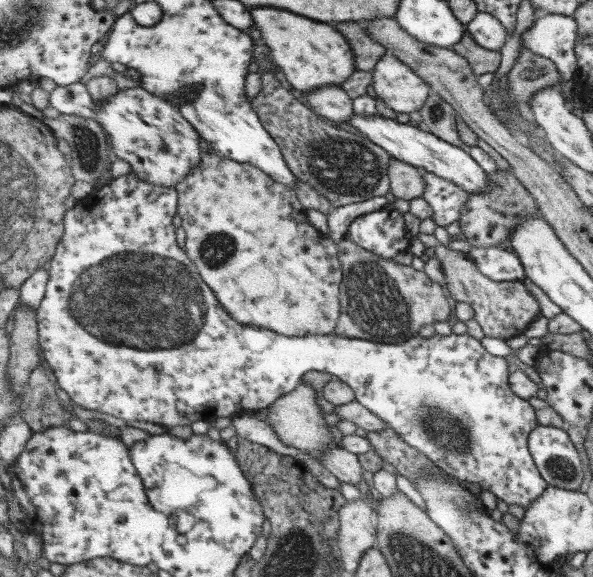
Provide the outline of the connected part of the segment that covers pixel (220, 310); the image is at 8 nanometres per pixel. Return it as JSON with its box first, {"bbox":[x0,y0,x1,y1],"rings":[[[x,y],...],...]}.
{"bbox":[38,172,547,509],"rings":[[[133,172],[118,178],[112,178],[108,184],[94,191],[90,196],[80,200],[74,209],[68,211],[65,225],[65,235],[58,245],[57,252],[52,258],[50,281],[47,292],[38,309],[39,343],[45,364],[54,371],[56,383],[67,392],[67,395],[85,409],[92,409],[119,417],[125,421],[149,421],[166,429],[176,425],[194,425],[196,421],[206,421],[212,425],[218,417],[240,417],[247,412],[257,412],[275,404],[281,397],[292,393],[303,382],[308,372],[328,372],[338,380],[344,381],[355,389],[357,400],[365,405],[372,413],[378,414],[390,428],[401,435],[412,447],[425,453],[438,467],[456,477],[456,480],[479,484],[484,492],[490,492],[494,497],[502,499],[506,505],[518,505],[526,509],[543,491],[547,484],[533,464],[533,459],[527,450],[527,435],[537,426],[533,407],[527,400],[516,397],[510,391],[508,375],[514,367],[503,357],[492,356],[484,349],[484,341],[472,339],[467,334],[450,334],[448,337],[435,333],[429,339],[414,337],[406,343],[390,345],[363,338],[338,336],[308,335],[305,337],[287,337],[275,330],[262,329],[258,325],[246,325],[236,321],[216,297],[211,288],[199,274],[192,258],[180,245],[174,227],[174,215],[179,212],[179,193],[176,188],[154,185],[144,181]]]}

